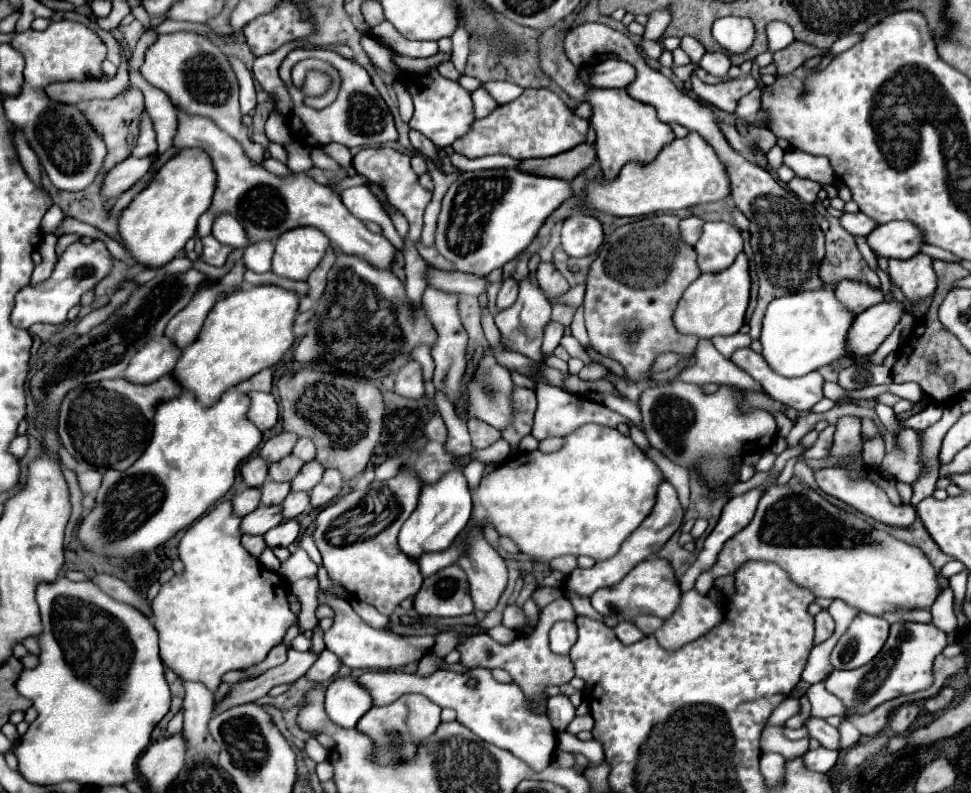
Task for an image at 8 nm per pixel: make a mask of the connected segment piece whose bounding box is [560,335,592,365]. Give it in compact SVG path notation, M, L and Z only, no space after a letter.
M564 335L564 337L562 337L562 341L560 341L560 345L570 353L570 357L578 357L578 359L582 359L582 361L584 361L584 365L590 365L590 363L592 363L592 361L590 361L590 357L584 353L582 345L580 345L572 335Z

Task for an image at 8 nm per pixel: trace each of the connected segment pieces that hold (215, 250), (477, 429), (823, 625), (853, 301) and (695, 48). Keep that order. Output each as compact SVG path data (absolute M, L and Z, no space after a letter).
M211 234L201 239L202 257L208 265L222 267L226 263L226 257L234 250L231 246L223 245L218 242Z
M468 419L468 431L470 431L470 437L472 437L472 445L476 449L484 449L484 447L490 447L492 443L496 443L502 433L478 419Z
M824 609L820 611L816 617L816 635L814 635L814 645L824 643L832 633L834 633L834 619L830 617L830 613Z
M850 279L838 283L838 299L852 311L852 313L862 313L872 305L878 305L884 301L882 289L868 287L866 283L852 283Z
M684 37L682 39L682 45L680 45L688 55L690 55L690 59L694 61L694 63L700 63L700 59L702 59L702 55L706 53L706 49L698 43L698 41L694 41L692 37Z

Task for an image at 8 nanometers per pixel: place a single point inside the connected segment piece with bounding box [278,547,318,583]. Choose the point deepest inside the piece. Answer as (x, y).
(298, 565)

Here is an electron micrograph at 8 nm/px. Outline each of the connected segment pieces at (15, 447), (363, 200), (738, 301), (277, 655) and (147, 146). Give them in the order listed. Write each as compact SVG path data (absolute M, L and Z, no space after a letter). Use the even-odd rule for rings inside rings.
M18 435L18 437L12 441L10 451L12 451L18 459L20 459L20 457L24 457L24 455L26 455L26 451L28 451L28 437L26 437L26 435Z
M360 185L360 187L350 187L346 191L342 191L340 199L344 201L346 209L358 217L360 221L374 221L382 227L384 231L384 237L398 249L398 251L404 251L404 239L398 235L398 231L394 229L392 221L388 219L388 215L382 211L382 205L380 201L374 199L374 195L370 193L368 187Z
M740 253L732 267L710 275L702 273L682 295L674 323L676 329L684 335L698 335L700 339L712 339L714 335L734 335L744 325L744 315L750 301L750 269L748 257Z
M284 643L272 647L272 651L266 655L264 661L256 663L256 665L250 667L250 669L244 669L244 673L246 673L250 679L254 679L254 677L262 675L264 671L268 671L268 669L272 669L272 667L276 667L276 665L282 665L282 663L286 661L286 651L288 651L288 649L286 649Z
M142 115L142 123L140 123L140 137L138 137L138 145L134 149L132 155L136 157L144 157L144 155L152 155L156 153L156 133L152 127L152 121L148 119L148 115Z

